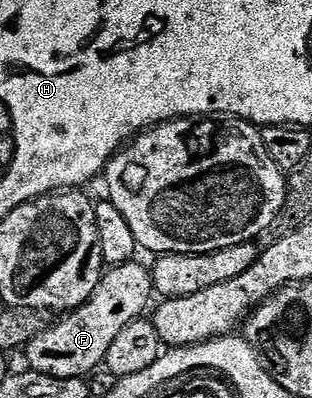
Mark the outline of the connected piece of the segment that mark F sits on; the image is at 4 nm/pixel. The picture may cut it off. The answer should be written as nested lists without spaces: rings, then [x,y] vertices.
[[[140,262],[109,267],[101,275],[100,285],[94,294],[83,306],[61,315],[51,328],[28,344],[27,367],[54,378],[87,377],[104,364],[114,338],[118,338],[118,334],[130,326],[130,322],[141,319],[149,311],[153,300],[152,274],[147,267],[143,268]]]

